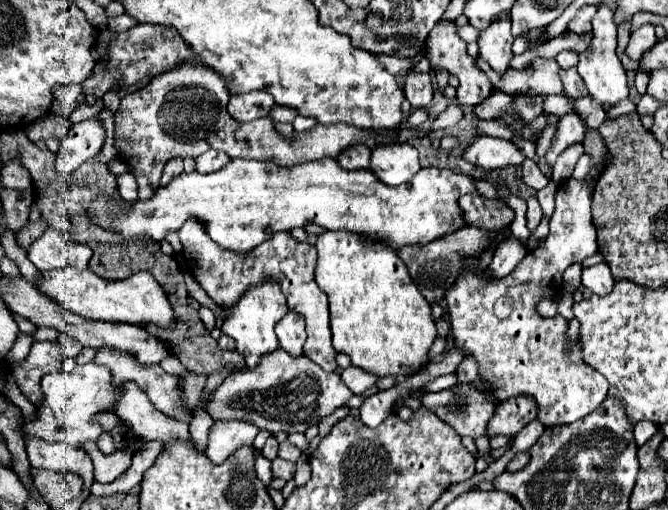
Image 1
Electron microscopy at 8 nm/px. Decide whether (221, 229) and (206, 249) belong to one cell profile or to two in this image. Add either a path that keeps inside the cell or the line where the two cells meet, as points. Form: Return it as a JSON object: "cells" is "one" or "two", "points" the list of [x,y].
{"cells":"two","points":[[196,217],[206,225],[210,238],[216,244],[219,244],[222,248],[239,252]]}

